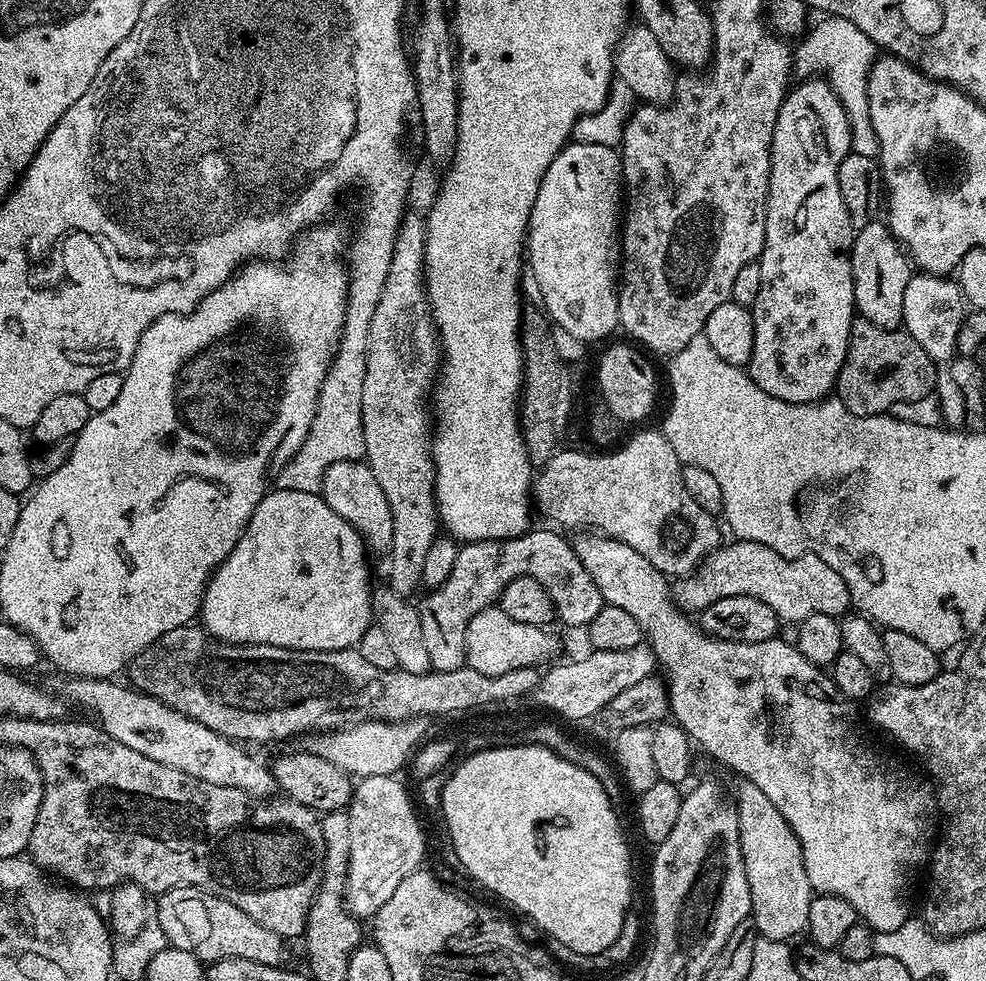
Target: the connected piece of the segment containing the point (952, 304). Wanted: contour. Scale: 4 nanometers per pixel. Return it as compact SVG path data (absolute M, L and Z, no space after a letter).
M915 273L906 284L902 300L903 329L914 338L937 366L944 366L957 355L957 336L966 315L966 302L959 285L949 277Z

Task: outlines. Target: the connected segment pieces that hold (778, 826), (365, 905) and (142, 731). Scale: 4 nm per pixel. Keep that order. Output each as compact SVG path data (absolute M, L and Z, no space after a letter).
M741 779L740 797L735 797L736 813L740 819L740 849L744 855L746 878L750 882L752 915L756 931L766 940L791 941L805 931L810 918L813 890L806 878L802 862L802 846L790 830L790 822L778 814L778 806L754 786L754 782Z
M396 776L363 777L355 785L352 803L346 809L350 818L350 862L344 903L357 918L375 916L402 878L423 865L424 832L407 790L398 781Z
M64 676L61 681L58 695L73 709L81 708L82 711L89 712L84 714L91 717L102 731L110 734L110 738L122 742L122 746L130 746L130 750L138 750L138 754L146 754L146 758L154 758L154 762L162 762L162 766L170 766L170 770L182 770L182 774L190 774L190 778L202 778L202 782L214 782L214 786L234 786L246 794L261 798L273 795L276 779L272 777L267 763L263 764L258 757L243 752L240 749L243 747L237 741L210 730L210 726L202 726L202 722L166 706L158 698L146 696L127 683L115 684L117 681L112 678L99 680L85 676Z

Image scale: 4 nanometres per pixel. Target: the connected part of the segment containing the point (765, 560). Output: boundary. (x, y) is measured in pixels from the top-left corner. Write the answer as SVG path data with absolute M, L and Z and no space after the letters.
M733 539L733 544L721 543L689 576L681 576L671 585L672 600L677 608L698 614L710 602L718 598L734 598L734 594L746 594L746 598L758 598L766 602L770 610L781 622L799 625L801 620L810 618L810 614L830 614L837 618L845 615L853 607L850 590L842 582L842 574L826 566L810 550L803 556L791 558L770 550L758 542Z

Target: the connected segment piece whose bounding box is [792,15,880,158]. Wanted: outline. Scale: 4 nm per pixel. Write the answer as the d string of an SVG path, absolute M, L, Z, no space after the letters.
M825 15L817 22L816 28L811 28L807 29L806 35L799 41L801 44L797 43L795 45L792 57L793 73L800 78L821 76L827 80L828 85L834 90L834 94L838 94L838 98L848 115L852 151L873 158L879 157L878 138L874 134L874 126L870 123L870 102L868 101L868 75L872 69L872 63L878 58L878 49L875 42L870 38L866 38L866 34L862 34L862 30L858 30L858 26L854 26L854 22L846 22L846 18L838 18L837 16Z

